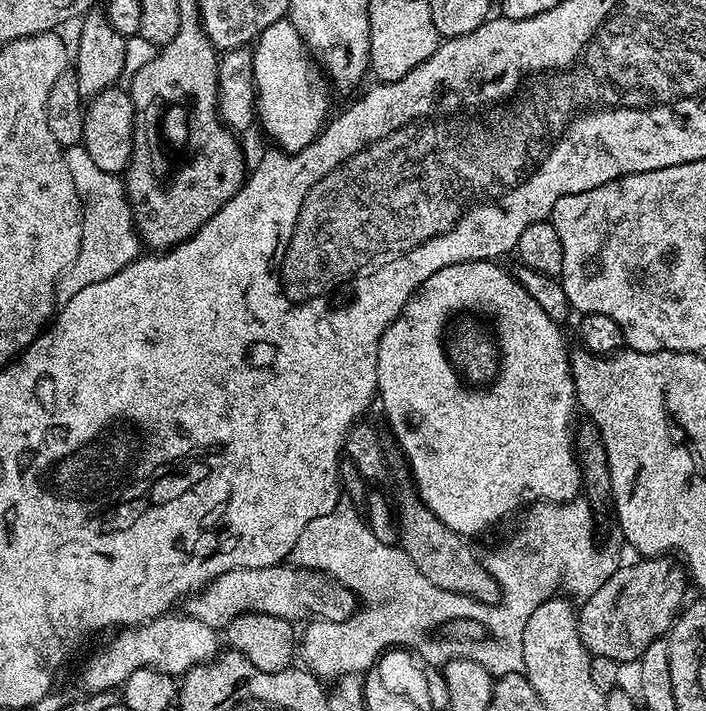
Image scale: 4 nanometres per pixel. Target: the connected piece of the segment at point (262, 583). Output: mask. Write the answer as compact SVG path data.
M283 564L227 571L212 580L203 591L193 593L185 606L187 615L220 630L246 612L266 613L293 622L299 622L302 618L319 618L336 623L352 616L356 609L356 597L348 588L334 585L323 573Z

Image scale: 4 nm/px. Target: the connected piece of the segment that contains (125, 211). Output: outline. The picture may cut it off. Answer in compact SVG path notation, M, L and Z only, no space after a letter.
M95 170L94 178L96 196L87 191L82 196L84 225L80 253L66 273L66 284L68 280L69 289L72 290L85 288L118 274L118 270L122 270L142 252L142 242L134 223L132 206L128 203L128 194L124 191L123 179L117 173L106 170Z

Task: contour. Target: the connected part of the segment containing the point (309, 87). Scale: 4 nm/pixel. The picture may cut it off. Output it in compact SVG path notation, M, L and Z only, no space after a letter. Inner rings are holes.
M291 19L274 22L260 32L254 41L252 61L259 127L264 127L265 134L276 143L273 145L279 151L289 154L302 151L320 135L330 111L328 92L324 89L325 77L305 48L304 40Z

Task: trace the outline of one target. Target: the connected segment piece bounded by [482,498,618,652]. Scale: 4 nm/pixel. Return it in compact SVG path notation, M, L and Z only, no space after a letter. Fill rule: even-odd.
M584 498L565 500L563 504L533 503L523 513L524 521L521 522L520 529L501 548L496 548L488 557L483 557L484 569L496 579L498 598L508 600L508 612L504 612L500 620L492 620L492 628L496 628L496 632L512 632L512 636L500 636L500 640L508 640L508 644L512 644L512 652L516 652L516 632L523 632L520 620L524 620L524 616L530 618L530 614L538 606L542 606L544 600L551 600L559 593L556 592L559 588L565 588L569 597L577 596L576 600L583 602L605 586L606 580L616 571L616 552L612 548L600 548L596 541L596 520L592 515L594 509Z

